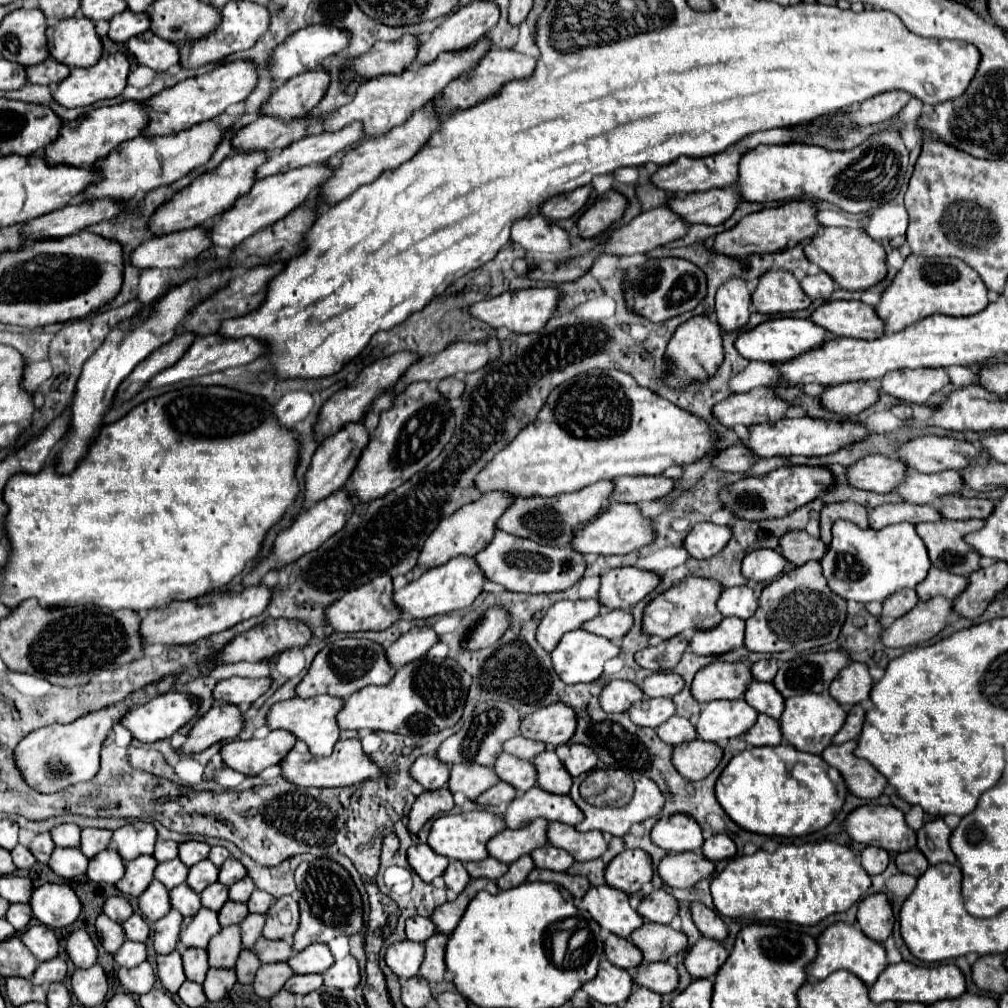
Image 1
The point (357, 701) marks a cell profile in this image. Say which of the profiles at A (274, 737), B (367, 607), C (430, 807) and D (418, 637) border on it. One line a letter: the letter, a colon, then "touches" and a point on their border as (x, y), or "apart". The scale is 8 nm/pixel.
A: apart
B: apart
C: apart
D: touches (409, 662)

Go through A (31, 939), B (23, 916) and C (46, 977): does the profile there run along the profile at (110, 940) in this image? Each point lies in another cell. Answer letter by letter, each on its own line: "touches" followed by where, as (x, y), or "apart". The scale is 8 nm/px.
A: apart
B: apart
C: apart

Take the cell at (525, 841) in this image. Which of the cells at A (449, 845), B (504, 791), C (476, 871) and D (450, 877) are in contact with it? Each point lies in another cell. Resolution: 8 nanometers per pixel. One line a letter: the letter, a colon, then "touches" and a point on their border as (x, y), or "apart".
A: touches (490, 839)
B: apart
C: touches (498, 859)
D: apart

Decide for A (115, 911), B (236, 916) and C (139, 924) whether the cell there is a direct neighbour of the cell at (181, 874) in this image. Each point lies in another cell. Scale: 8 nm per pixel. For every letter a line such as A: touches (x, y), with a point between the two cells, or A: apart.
A: apart
B: apart
C: apart

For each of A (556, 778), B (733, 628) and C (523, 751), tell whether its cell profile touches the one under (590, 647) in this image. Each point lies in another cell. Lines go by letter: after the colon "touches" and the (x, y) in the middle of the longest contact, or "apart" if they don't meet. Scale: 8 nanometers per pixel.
A: apart
B: apart
C: apart

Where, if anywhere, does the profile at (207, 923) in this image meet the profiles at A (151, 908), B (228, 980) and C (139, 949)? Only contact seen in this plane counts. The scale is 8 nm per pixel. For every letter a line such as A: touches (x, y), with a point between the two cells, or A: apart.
A: apart
B: apart
C: apart

